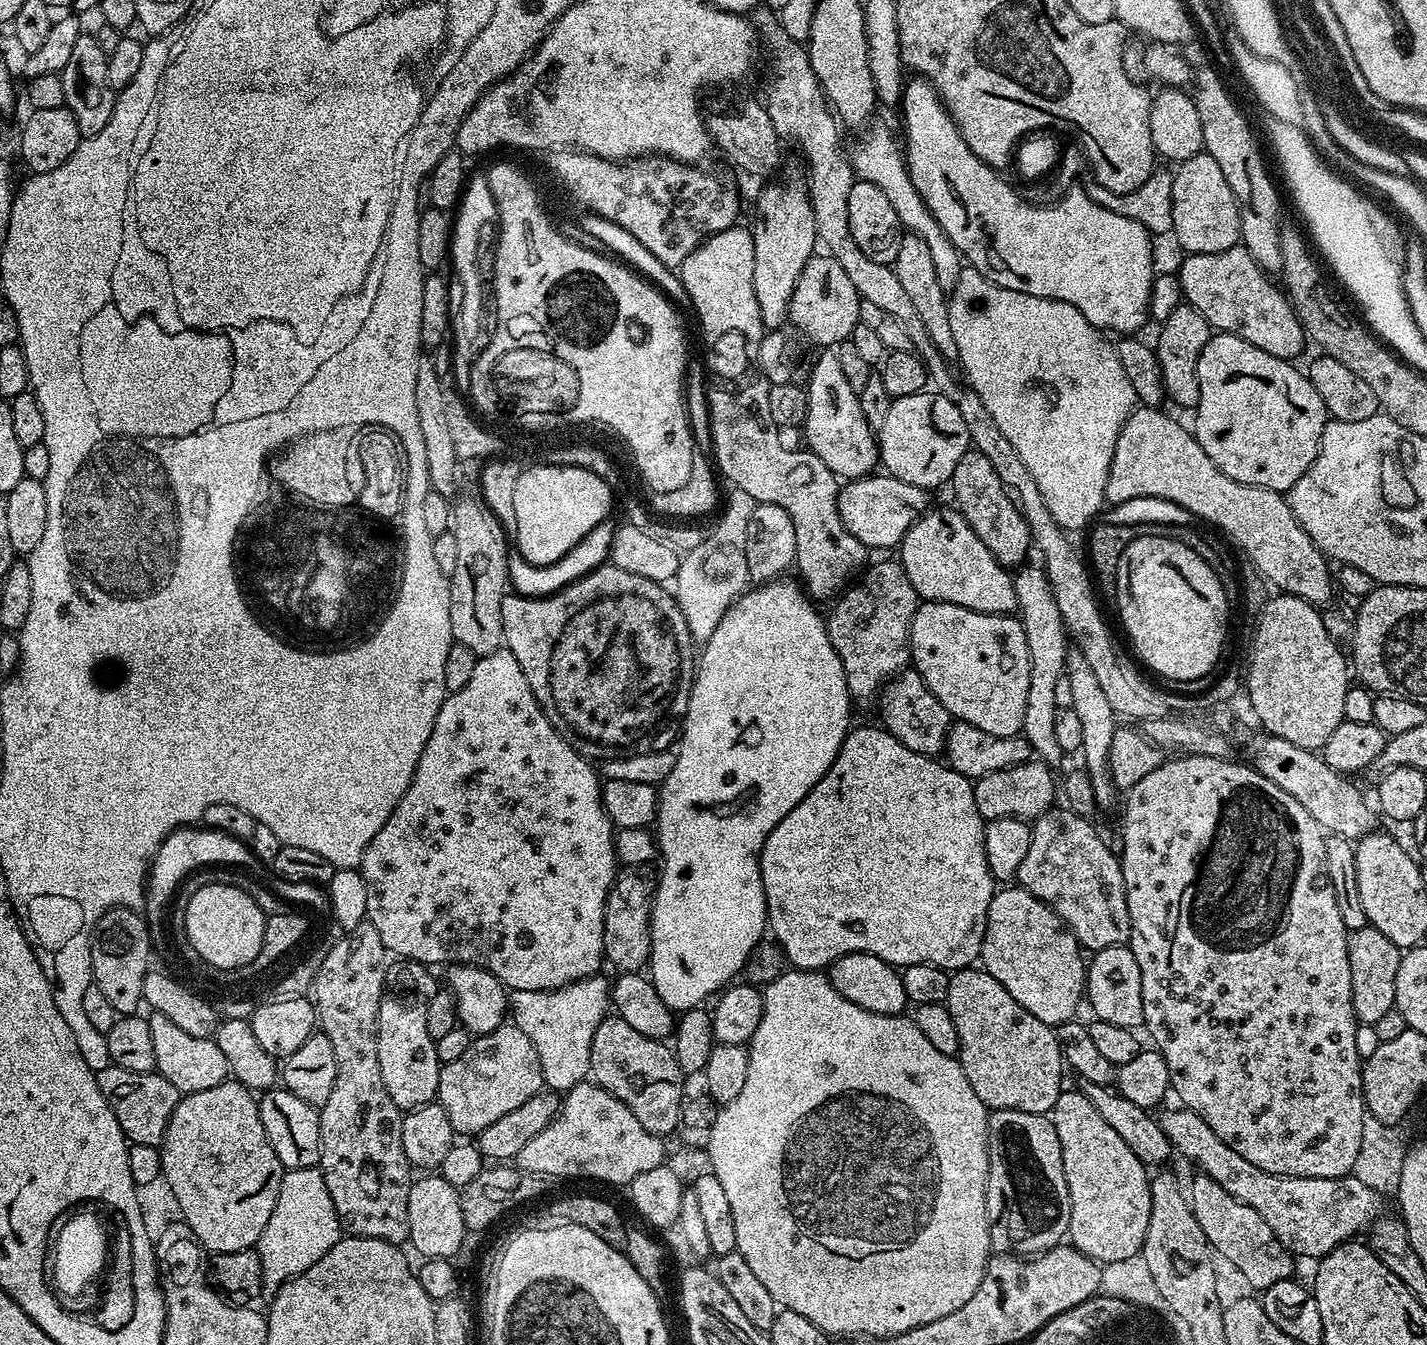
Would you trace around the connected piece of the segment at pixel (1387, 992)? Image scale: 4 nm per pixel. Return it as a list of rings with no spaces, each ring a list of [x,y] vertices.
[[[1359,928],[1348,933],[1348,957],[1350,958],[1350,982],[1354,998],[1354,1014],[1362,1024],[1373,1024],[1386,1014],[1386,1010],[1396,1007],[1396,979],[1402,949],[1394,946],[1386,934],[1377,928]]]

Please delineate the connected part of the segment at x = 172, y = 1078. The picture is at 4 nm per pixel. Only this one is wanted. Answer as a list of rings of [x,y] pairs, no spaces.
[[[152,1012],[147,1017],[150,1035],[154,1041],[155,1071],[160,1073],[166,1082],[171,1082],[182,1094],[210,1090],[210,1086],[218,1086],[229,1079],[230,1073],[226,1066],[226,1057],[218,1050],[215,1039],[194,1038],[194,1034],[186,1034],[186,1030],[174,1026],[166,1014]]]

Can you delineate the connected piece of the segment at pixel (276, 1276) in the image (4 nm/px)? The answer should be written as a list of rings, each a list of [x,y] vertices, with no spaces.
[[[319,1167],[287,1169],[278,1190],[278,1202],[274,1202],[274,1214],[270,1214],[270,1222],[266,1222],[266,1230],[262,1230],[255,1246],[262,1262],[263,1295],[275,1296],[285,1282],[310,1270],[341,1239],[340,1216]]]

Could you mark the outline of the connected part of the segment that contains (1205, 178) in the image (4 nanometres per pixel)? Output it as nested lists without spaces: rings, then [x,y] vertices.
[[[1201,150],[1190,158],[1179,161],[1172,172],[1172,205],[1174,206],[1174,222],[1171,235],[1176,236],[1184,254],[1218,254],[1222,250],[1230,250],[1240,244],[1240,219],[1238,218],[1238,201],[1234,198],[1234,190],[1226,183],[1226,177],[1210,154]]]

